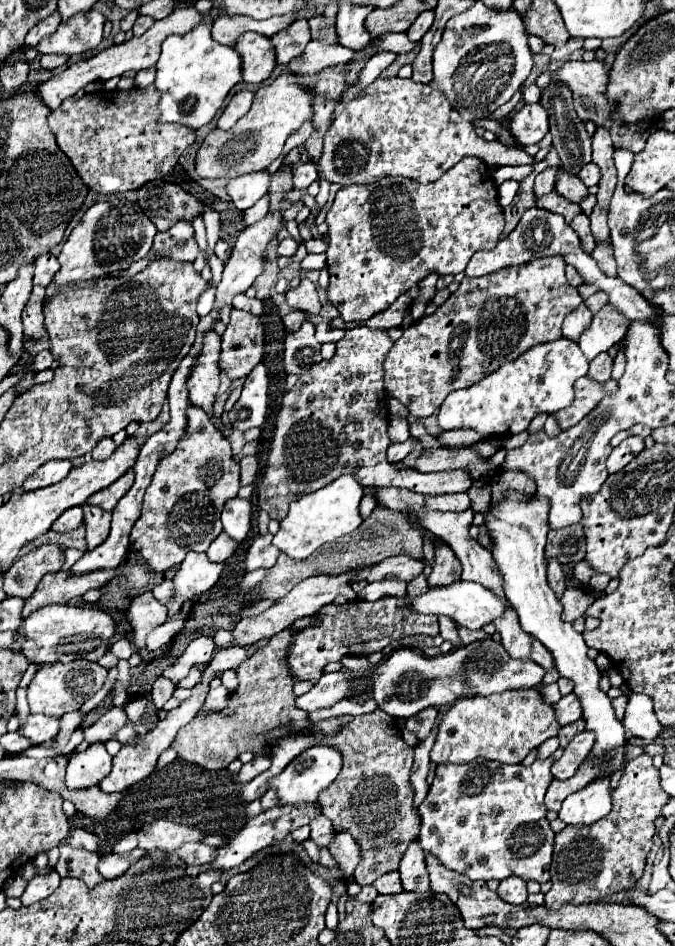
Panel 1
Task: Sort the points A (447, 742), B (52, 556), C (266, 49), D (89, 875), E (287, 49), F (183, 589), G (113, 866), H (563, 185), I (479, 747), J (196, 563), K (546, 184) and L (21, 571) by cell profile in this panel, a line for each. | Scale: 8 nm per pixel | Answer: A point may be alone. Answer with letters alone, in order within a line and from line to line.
A I
B L
C
D
E
F J
G
H
K

